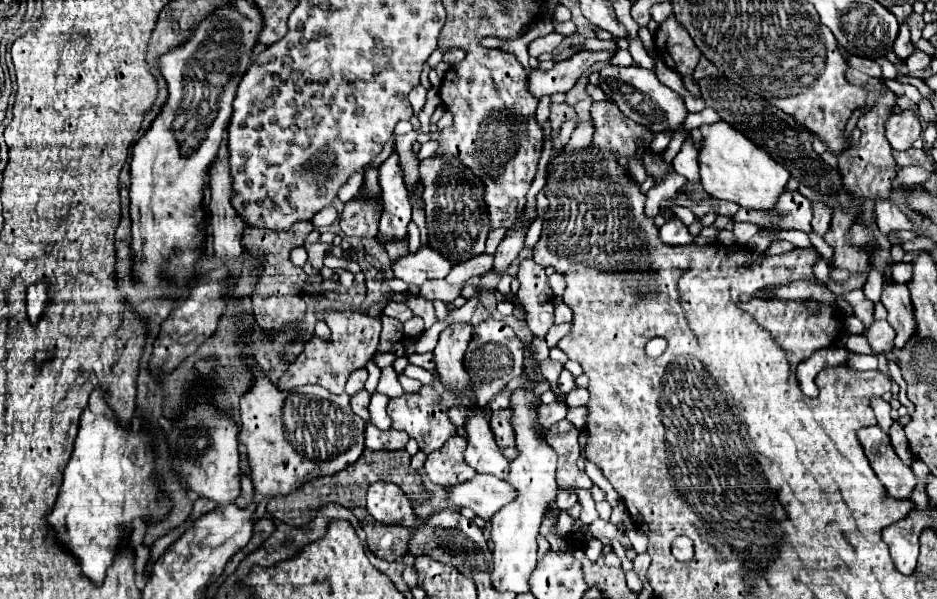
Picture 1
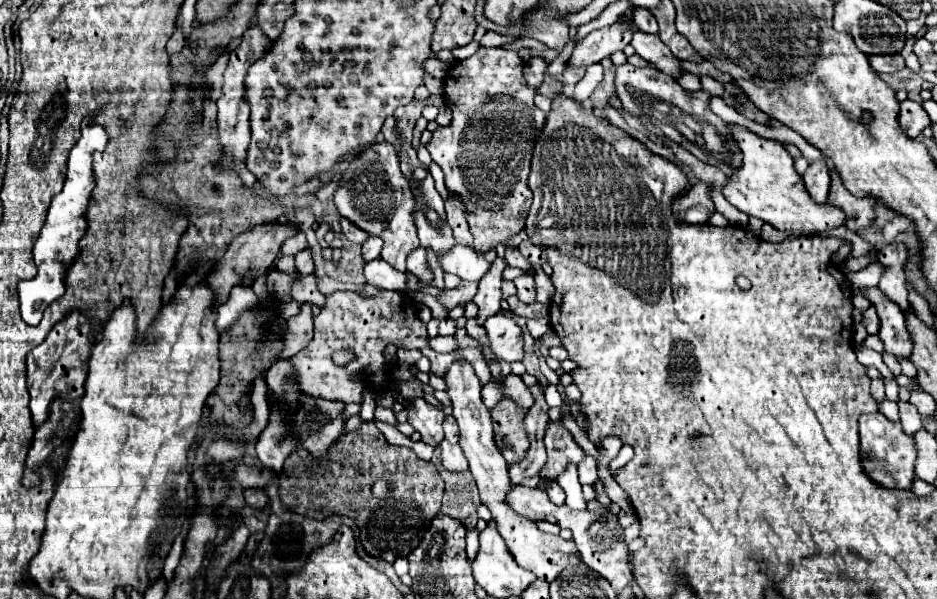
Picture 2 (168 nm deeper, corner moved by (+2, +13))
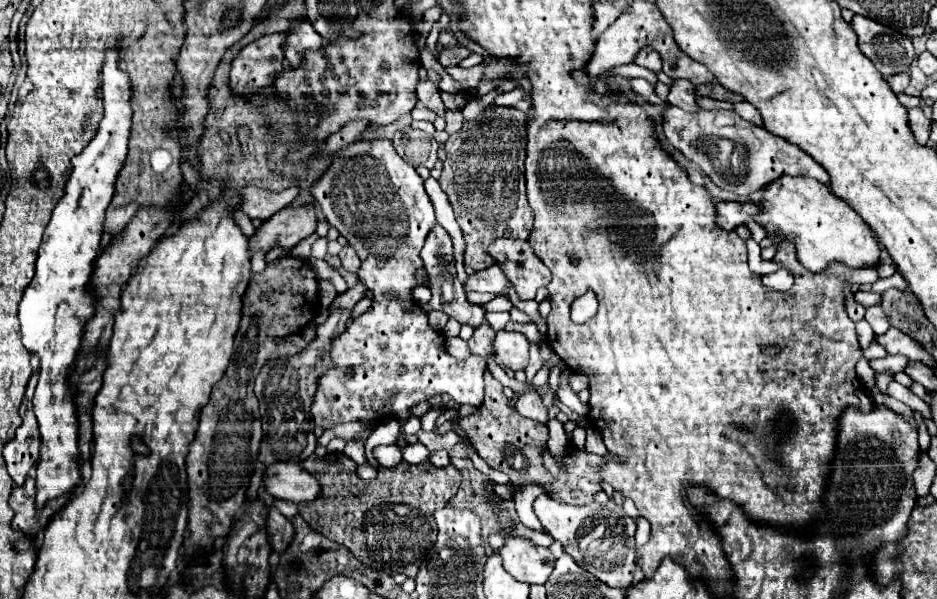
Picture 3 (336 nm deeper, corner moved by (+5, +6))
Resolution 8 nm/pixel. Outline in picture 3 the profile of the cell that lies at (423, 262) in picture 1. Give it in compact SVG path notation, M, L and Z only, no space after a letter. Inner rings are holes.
M499 266L485 268L477 272L475 276L469 276L465 282L465 290L477 290L477 292L491 292L495 296L505 296L505 288L509 286L509 280L501 272Z

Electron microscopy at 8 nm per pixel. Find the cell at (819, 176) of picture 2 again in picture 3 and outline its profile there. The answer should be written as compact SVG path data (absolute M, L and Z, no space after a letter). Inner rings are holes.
M669 106L663 118L663 132L671 146L675 146L687 160L695 162L715 186L735 192L739 196L749 196L761 190L765 184L781 176L811 176L821 184L829 186L829 176L821 164L817 164L799 146L779 138L765 128L739 118L733 110L699 110L699 114L685 112L681 108Z

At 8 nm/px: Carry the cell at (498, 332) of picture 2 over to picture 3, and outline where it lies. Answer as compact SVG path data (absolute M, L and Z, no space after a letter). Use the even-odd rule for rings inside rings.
M497 332L495 336L495 354L501 364L513 372L525 370L529 364L529 340L521 332Z

